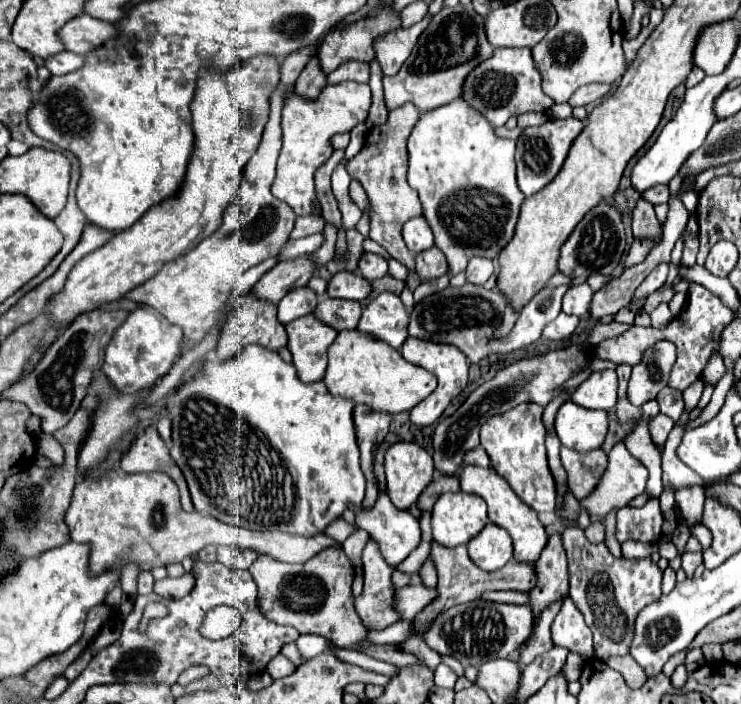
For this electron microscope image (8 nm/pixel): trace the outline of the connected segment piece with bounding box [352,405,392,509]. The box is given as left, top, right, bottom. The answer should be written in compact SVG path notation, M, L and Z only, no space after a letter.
M356 405L352 411L352 421L354 421L354 429L356 429L356 441L360 447L362 471L368 479L364 507L370 509L370 507L374 507L374 503L378 499L378 485L376 485L374 473L372 473L374 453L384 443L384 437L388 435L388 427L390 427L392 419L390 419L390 415L378 415L376 411L370 411L368 407Z

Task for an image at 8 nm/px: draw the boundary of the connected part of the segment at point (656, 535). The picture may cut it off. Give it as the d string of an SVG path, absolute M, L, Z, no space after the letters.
M658 499L648 501L640 509L624 507L618 511L618 523L616 523L616 537L618 541L642 541L642 543L656 543L662 537L662 511Z

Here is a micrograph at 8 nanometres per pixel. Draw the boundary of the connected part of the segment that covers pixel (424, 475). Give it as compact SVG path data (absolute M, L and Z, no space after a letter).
M400 441L386 451L384 473L390 501L398 509L408 511L432 481L434 463L420 445Z

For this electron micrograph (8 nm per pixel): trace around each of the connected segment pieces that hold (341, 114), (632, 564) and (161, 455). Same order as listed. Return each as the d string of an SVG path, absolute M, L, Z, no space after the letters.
M360 83L326 85L322 89L322 95L314 103L306 103L306 99L298 99L298 95L294 93L282 109L284 145L278 157L278 173L272 183L272 195L290 205L296 215L310 215L310 203L314 203L316 199L314 171L334 151L330 147L330 137L336 133L350 131L354 125L366 121L370 103L370 87Z
M570 491L562 497L562 505L556 509L556 517L564 523L564 547L568 555L570 571L570 599L580 607L588 627L594 633L594 649L598 659L612 655L626 655L634 637L634 621L638 613L654 603L662 595L662 571L650 557L626 559L614 557L604 543L588 543L584 529L578 527L580 503Z
M146 427L146 431L138 435L138 443L134 443L134 447L130 447L126 455L122 455L122 463L118 463L118 467L124 473L150 473L150 471L168 473L180 489L182 509L194 511L194 505L186 487L186 479L178 469L178 465L172 461L166 443L158 435L158 431L154 431L154 427Z

